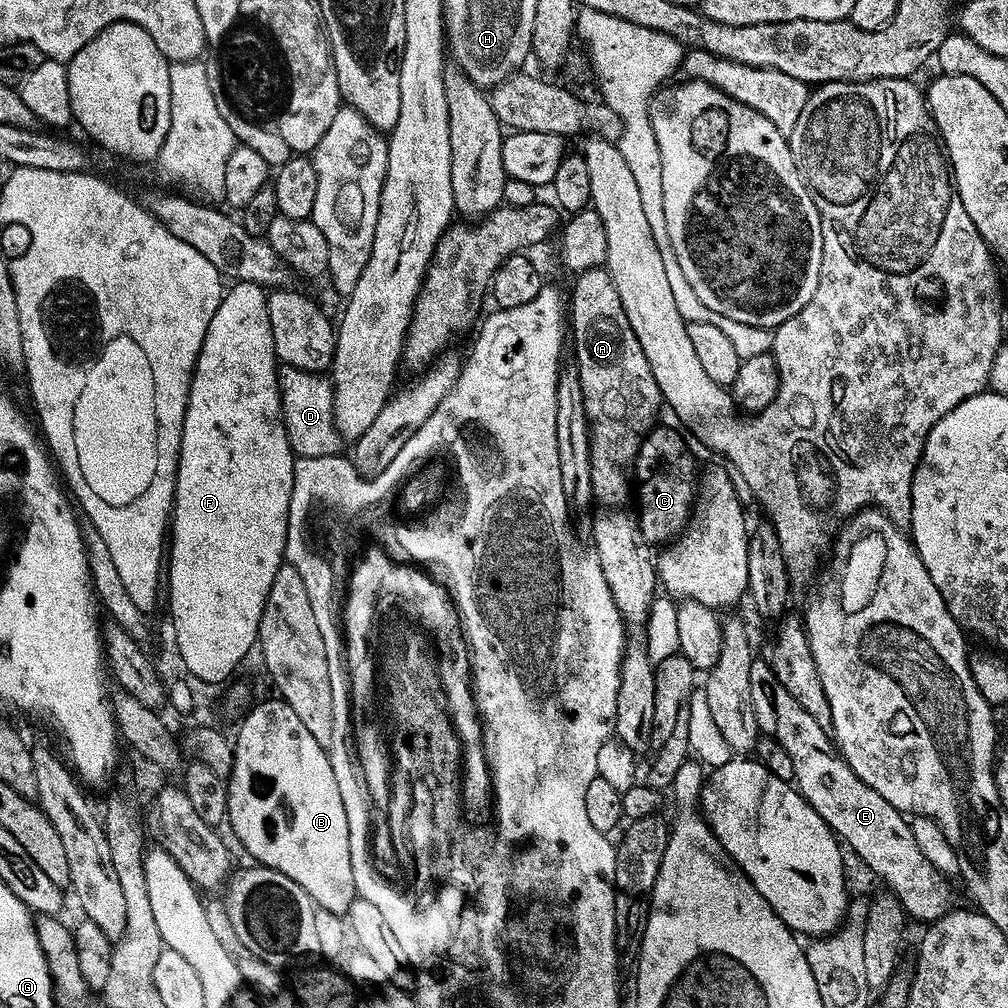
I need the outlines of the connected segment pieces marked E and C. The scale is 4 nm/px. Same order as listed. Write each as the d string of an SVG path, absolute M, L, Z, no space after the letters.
M753 659L750 666L750 698L754 698L754 714L761 733L778 741L794 762L794 784L801 793L810 795L814 810L830 826L830 830L857 856L882 883L890 889L901 909L909 917L923 922L942 919L953 907L949 881L940 871L928 865L918 842L914 842L912 825L905 813L899 812L878 790L866 786L858 774L844 761L831 735L790 698L782 682L768 665L767 659Z
M663 426L657 427L648 433L644 445L640 448L638 457L638 476L644 481L638 484L638 500L640 496L640 512L638 508L638 523L644 539L653 545L663 545L665 542L675 541L688 524L689 516L692 515L694 503L694 476L692 480L692 464L694 457L688 451L683 439L675 431Z

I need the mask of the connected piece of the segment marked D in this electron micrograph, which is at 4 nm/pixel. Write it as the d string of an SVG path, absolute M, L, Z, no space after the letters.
M285 367L280 378L280 415L293 453L305 461L323 461L341 451L342 437L334 418L334 393L327 375Z

